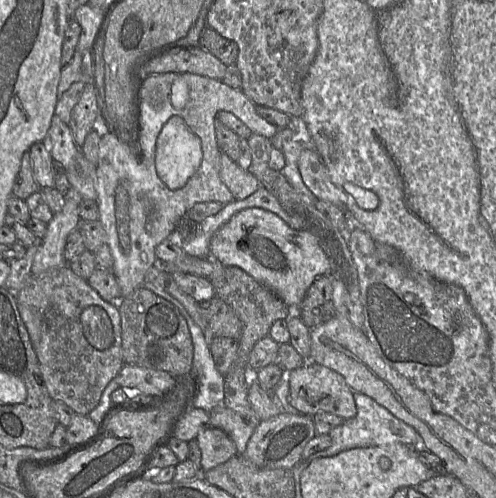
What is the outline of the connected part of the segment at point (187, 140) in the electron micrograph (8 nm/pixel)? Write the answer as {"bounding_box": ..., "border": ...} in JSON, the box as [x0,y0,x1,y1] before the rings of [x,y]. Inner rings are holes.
{"bounding_box":[156,116,201,188],"border":[[[173,116],[163,126],[156,144],[158,177],[170,188],[182,188],[201,161],[200,139],[182,117]]]}

